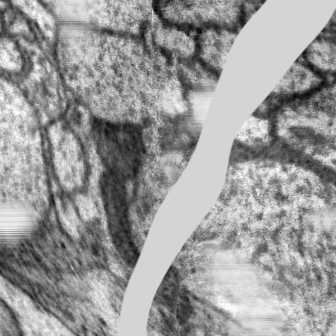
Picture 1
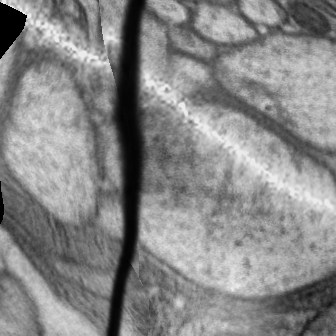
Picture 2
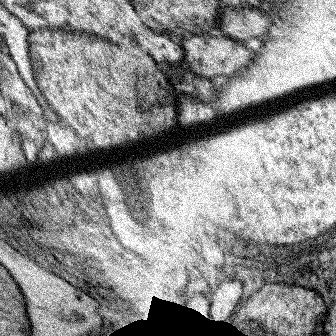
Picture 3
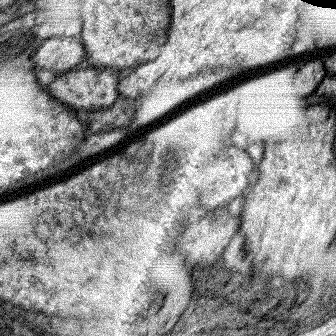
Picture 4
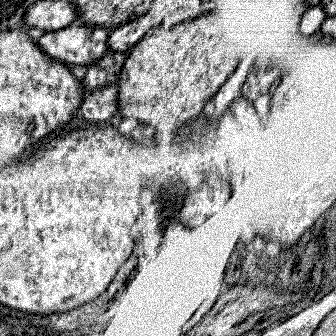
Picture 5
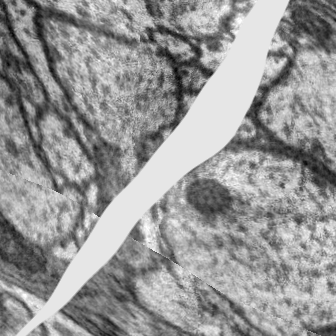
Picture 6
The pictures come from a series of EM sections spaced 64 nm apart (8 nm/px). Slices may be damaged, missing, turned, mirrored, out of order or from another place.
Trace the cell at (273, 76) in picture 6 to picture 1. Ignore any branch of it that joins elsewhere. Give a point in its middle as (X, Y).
(222, 50)

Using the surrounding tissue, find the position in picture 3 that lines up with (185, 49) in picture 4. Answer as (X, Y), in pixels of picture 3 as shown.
(115, 20)

